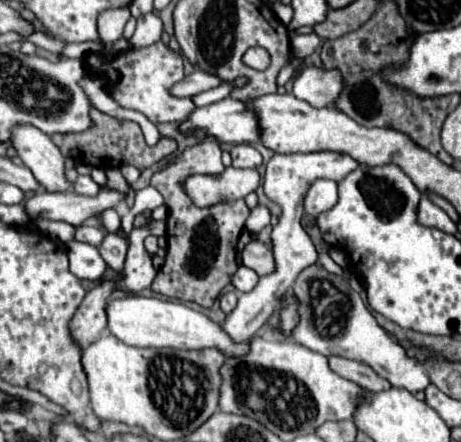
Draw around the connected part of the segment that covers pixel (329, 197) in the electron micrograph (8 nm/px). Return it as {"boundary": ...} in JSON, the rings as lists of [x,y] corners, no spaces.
{"boundary":[[[318,179],[310,185],[306,199],[304,199],[304,211],[312,217],[332,209],[338,201],[338,189],[336,189],[336,181],[330,179]]]}

